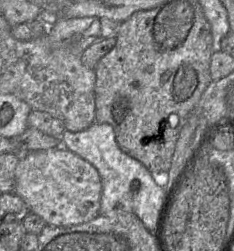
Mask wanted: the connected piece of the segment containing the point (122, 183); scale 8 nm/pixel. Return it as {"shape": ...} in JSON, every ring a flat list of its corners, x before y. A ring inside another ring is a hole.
{"shape":[[94,122,90,127,80,132,71,132,66,129,61,136,61,145,88,161,98,171,102,183,100,215,110,217,123,211,131,212,142,221,148,231,156,231,165,190,155,182,151,172,142,163,120,149,110,124]]}

